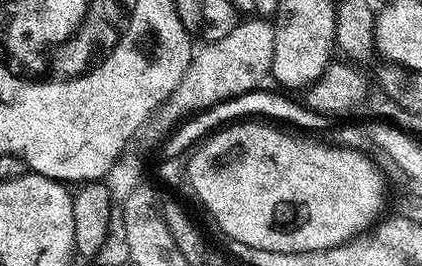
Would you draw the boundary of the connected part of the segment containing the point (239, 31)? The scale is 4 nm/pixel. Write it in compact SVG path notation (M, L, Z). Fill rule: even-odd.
M264 17L245 18L229 33L213 43L204 43L195 48L190 65L174 93L154 116L154 123L160 127L175 128L181 121L197 112L220 102L236 98L248 91L257 90L265 78L269 78L274 57L273 24Z

